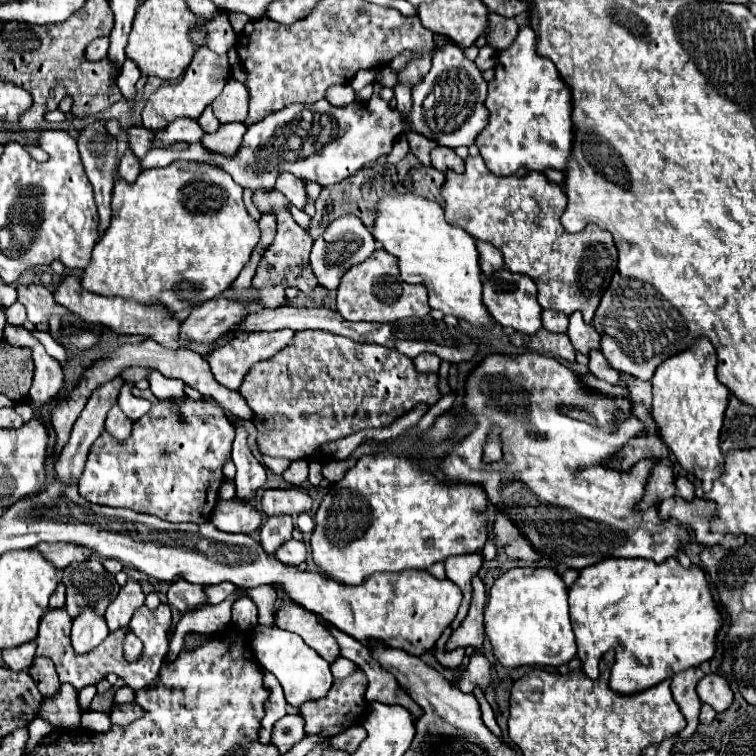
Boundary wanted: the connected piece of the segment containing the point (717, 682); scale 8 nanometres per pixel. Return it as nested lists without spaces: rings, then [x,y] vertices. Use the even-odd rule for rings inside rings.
[[[708,673],[698,683],[698,697],[702,703],[712,706],[717,713],[727,710],[734,701],[734,693],[726,681],[718,673]]]

